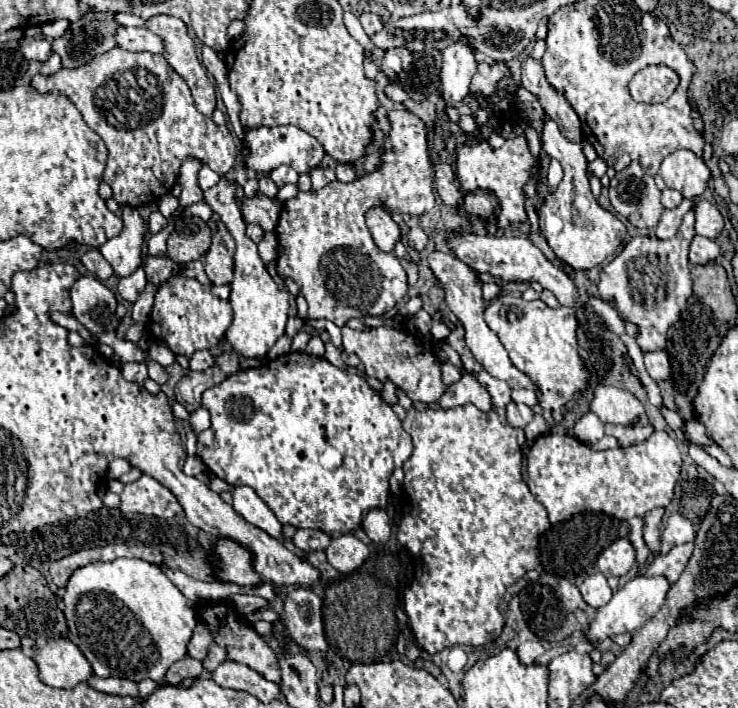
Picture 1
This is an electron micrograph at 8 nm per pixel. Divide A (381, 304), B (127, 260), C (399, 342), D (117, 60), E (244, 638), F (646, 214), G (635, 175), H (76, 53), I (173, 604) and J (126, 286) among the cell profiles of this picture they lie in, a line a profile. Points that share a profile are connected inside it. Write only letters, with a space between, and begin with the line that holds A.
A
B
C
D
E
F G
H
I
J

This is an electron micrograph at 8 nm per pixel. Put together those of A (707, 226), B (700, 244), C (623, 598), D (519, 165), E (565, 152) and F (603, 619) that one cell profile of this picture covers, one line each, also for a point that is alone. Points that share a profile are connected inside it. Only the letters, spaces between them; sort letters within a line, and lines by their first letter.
A
B
C F
D
E

